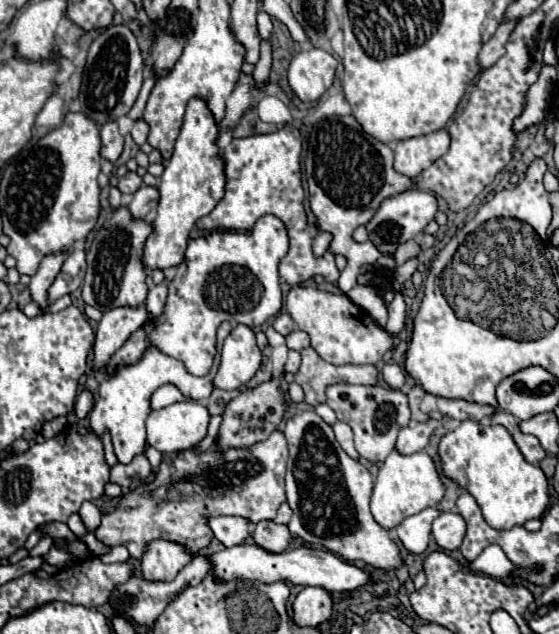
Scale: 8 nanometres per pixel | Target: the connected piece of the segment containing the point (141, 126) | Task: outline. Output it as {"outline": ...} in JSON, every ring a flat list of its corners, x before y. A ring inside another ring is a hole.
{"outline":[[143,118,135,120,135,124,133,124,133,128,131,128,131,136,133,136,135,144,141,146,143,142,147,142,147,136,149,136,149,124,147,124]]}

